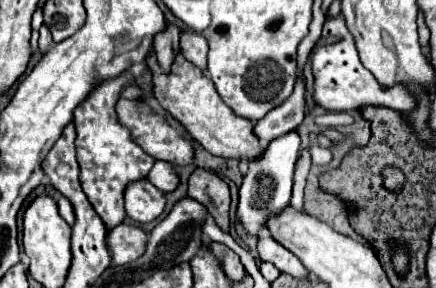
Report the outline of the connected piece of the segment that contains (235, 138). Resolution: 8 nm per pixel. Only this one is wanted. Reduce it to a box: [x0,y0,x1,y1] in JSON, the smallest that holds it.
[146,50,264,162]

